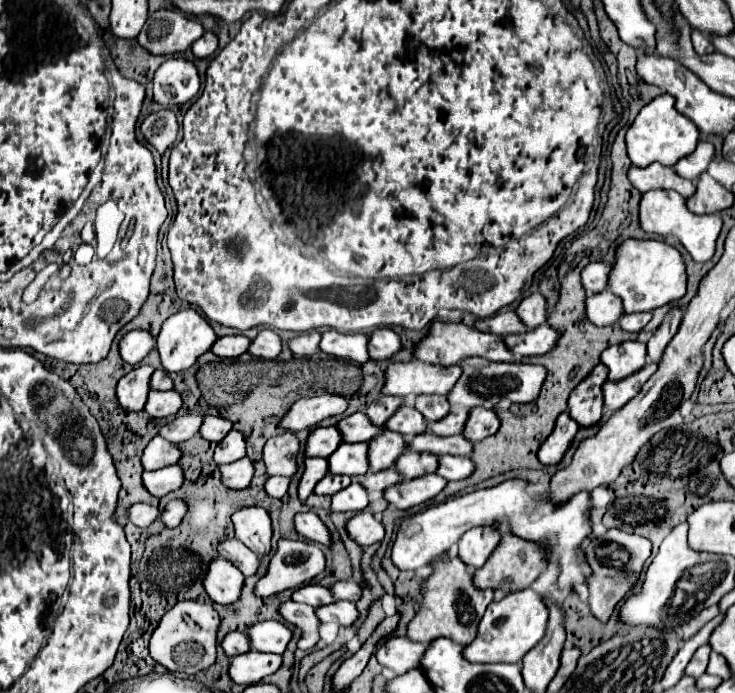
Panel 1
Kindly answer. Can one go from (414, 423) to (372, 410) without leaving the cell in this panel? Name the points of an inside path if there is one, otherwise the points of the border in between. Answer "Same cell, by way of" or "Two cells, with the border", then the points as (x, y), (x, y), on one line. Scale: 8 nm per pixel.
Two cells, with the border (386, 425), (386, 422), (407, 401)

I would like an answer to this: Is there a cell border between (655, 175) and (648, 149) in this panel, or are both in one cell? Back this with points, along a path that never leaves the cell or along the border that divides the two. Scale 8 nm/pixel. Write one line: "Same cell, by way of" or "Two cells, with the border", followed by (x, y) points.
Two cells, with the border (633, 165), (639, 167), (646, 167), (650, 166), (650, 164), (653, 164), (654, 162), (659, 162), (664, 166), (674, 167)

